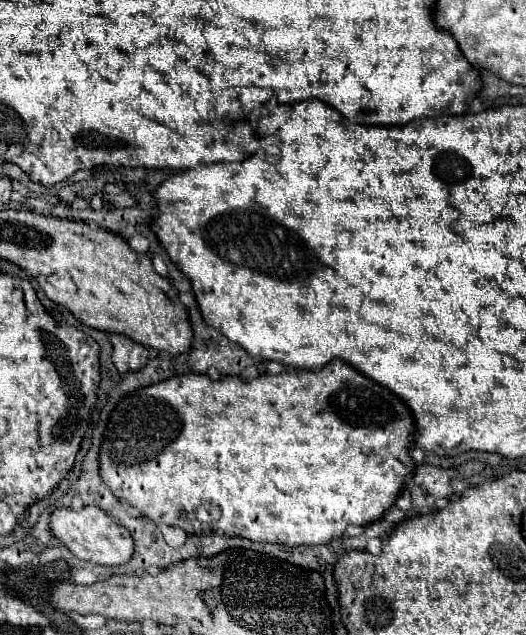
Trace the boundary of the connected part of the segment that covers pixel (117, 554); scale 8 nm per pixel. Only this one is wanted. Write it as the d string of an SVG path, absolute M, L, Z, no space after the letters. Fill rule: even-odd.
M84 507L80 511L56 509L52 513L50 529L54 537L60 539L78 559L86 559L98 565L110 565L110 567L122 565L128 563L134 553L134 539L130 531L100 507Z

